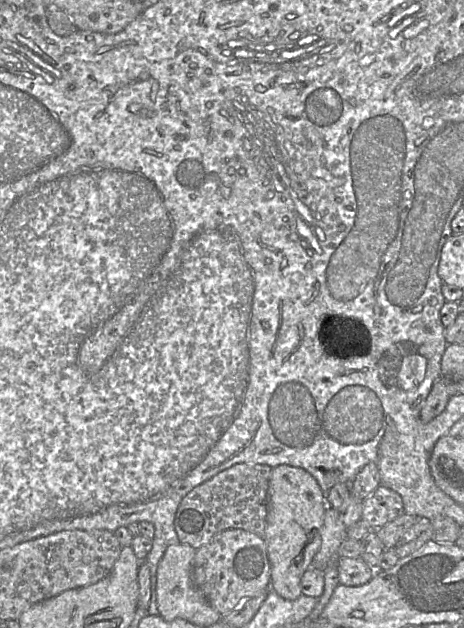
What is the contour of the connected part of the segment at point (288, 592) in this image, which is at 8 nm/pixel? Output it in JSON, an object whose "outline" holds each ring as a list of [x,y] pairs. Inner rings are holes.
{"outline":[[[285,464],[272,468],[264,539],[270,562],[270,589],[286,600],[293,601],[302,595],[302,575],[310,568],[321,546],[320,529],[325,510],[325,494],[309,472]]]}

